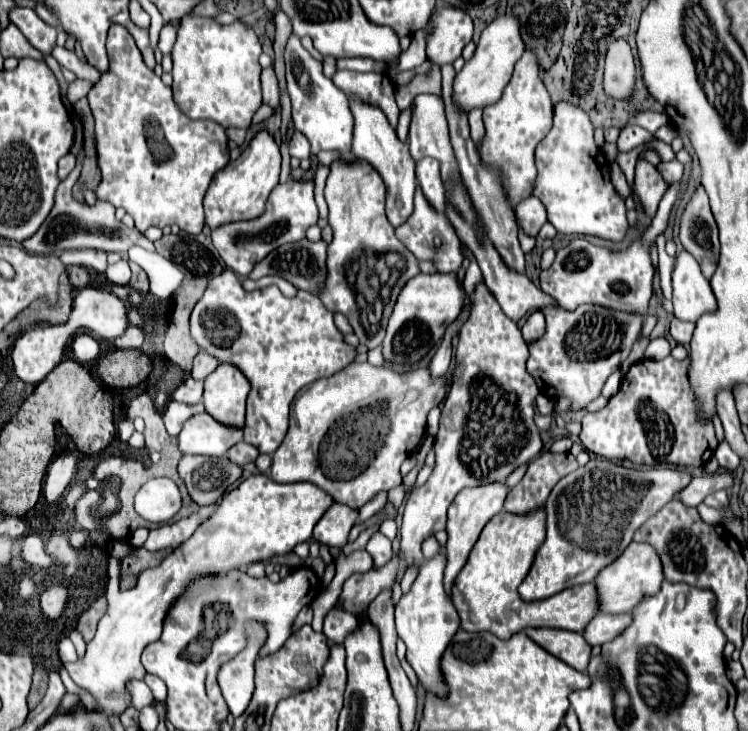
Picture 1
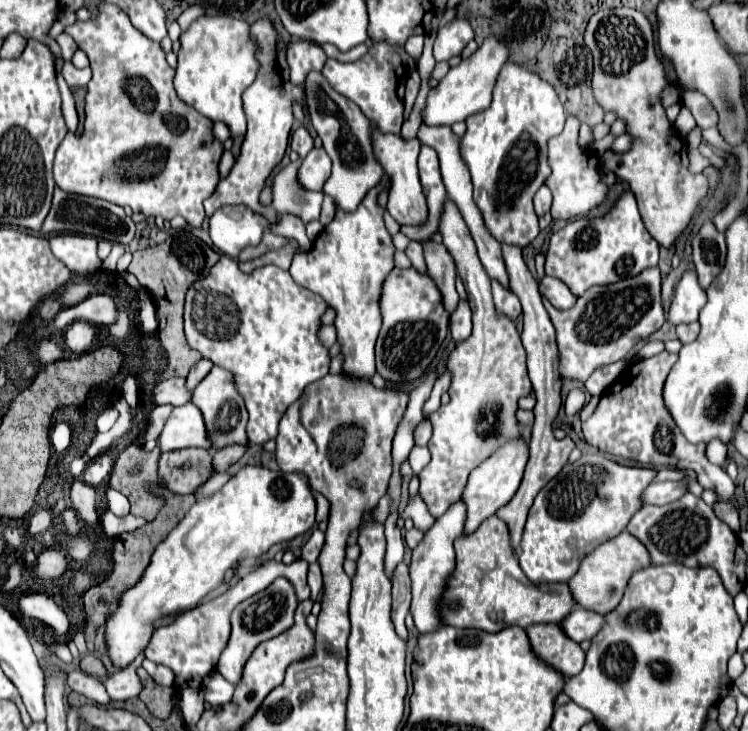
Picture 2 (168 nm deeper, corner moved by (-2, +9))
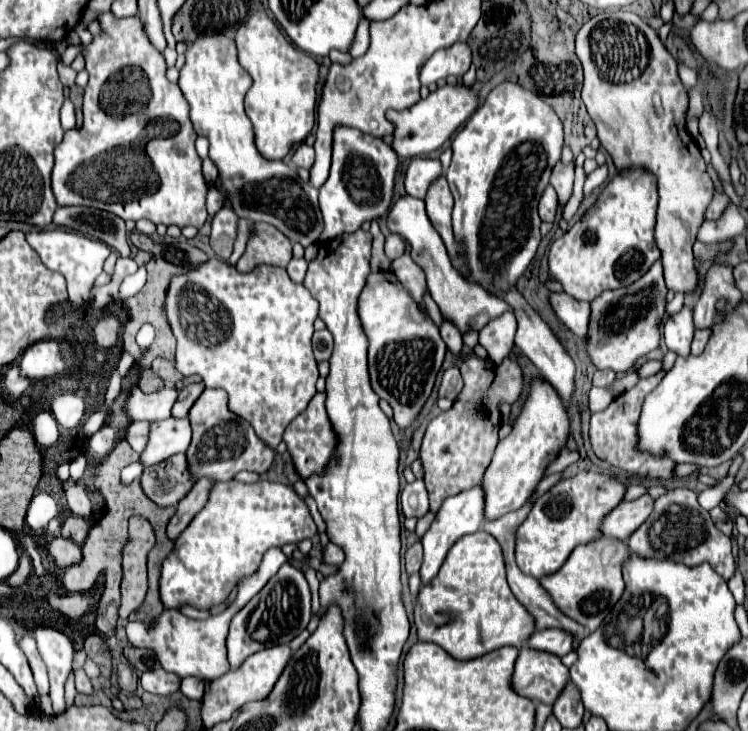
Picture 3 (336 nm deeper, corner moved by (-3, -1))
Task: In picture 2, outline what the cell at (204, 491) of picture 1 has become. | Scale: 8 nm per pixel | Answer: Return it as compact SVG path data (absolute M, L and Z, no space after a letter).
M204 448L172 450L172 452L164 452L160 456L160 478L164 480L166 488L176 492L176 494L196 494L196 490L200 486L204 486L212 476L214 476L214 472L212 472L212 454Z

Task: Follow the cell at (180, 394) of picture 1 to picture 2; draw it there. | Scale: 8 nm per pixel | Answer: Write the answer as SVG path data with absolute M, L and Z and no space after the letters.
M168 378L156 384L154 388L154 402L156 404L172 404L180 406L192 400L192 392L186 388L186 378Z

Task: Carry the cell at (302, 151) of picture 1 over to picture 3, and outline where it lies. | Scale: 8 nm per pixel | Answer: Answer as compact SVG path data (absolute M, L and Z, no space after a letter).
M299 144L297 146L297 150L295 150L295 154L293 154L293 164L297 166L297 168L305 168L305 170L309 170L311 166L313 166L313 162L315 162L315 152L313 152L313 146L309 146L309 144Z

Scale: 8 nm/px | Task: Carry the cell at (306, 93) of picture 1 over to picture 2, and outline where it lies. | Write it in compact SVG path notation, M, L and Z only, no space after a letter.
M318 70L308 72L304 84L304 98L306 98L306 112L310 118L312 128L320 136L324 150L332 158L332 176L324 184L324 192L332 196L332 200L346 212L354 212L356 206L362 202L366 192L374 188L380 178L384 176L382 166L374 160L372 154L372 140L370 140L370 120L348 100L346 96L336 94L324 74Z

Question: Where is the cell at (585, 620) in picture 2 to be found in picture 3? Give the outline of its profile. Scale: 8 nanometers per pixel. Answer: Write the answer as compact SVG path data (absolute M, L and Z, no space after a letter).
M537 630L529 636L525 646L555 654L561 658L567 652L571 652L571 644L573 644L573 638L565 630Z

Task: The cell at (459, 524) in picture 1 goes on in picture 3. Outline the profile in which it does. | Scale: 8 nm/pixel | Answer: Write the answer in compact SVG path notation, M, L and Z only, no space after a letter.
M533 378L529 394L519 410L519 416L513 420L513 430L507 438L497 444L493 462L489 464L483 476L485 488L485 518L495 520L507 512L521 508L541 478L545 476L547 466L557 458L559 450L565 448L569 440L569 416L563 400L557 390L543 378Z

